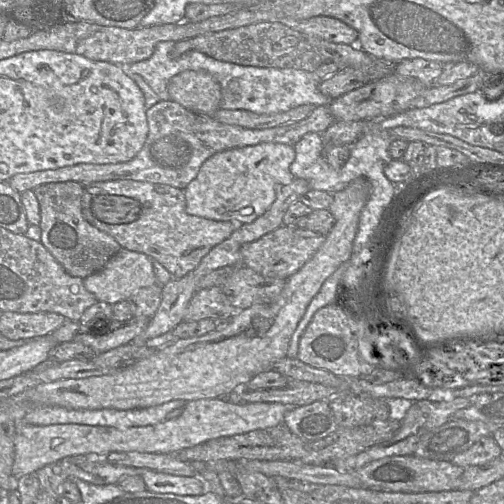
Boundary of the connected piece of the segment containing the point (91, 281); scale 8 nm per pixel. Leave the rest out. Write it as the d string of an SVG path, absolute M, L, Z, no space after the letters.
M122 248L102 270L84 278L83 282L97 301L113 305L130 300L138 289L156 284L157 278L152 258Z

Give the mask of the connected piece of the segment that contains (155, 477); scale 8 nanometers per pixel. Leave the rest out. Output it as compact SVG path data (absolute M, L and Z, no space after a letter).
M146 471L142 475L147 490L155 493L171 493L184 496L203 494L203 487L195 476L178 476L156 471Z

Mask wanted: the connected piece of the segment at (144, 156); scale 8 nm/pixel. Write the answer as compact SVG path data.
M160 101L146 111L148 136L138 154L131 160L113 164L81 163L51 170L16 174L8 184L20 194L26 190L55 182L74 181L84 186L93 182L111 180L135 180L166 184L181 190L196 177L201 165L212 155L233 148L261 143L281 143L294 146L305 134L323 134L334 122L327 105L316 106L311 114L298 122L274 128L254 130L228 125L212 117L194 113L172 101Z

